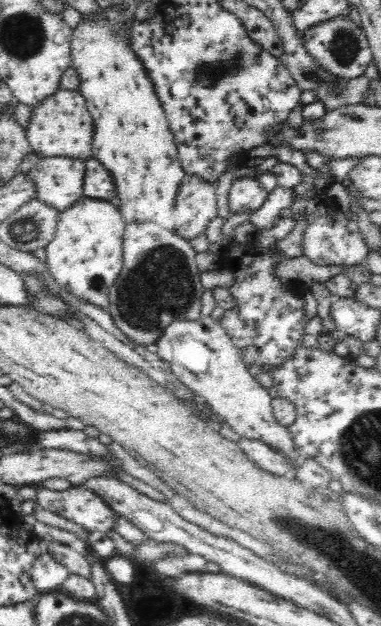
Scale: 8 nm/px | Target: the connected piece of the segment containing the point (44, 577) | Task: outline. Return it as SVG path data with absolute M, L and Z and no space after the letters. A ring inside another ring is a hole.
M48 552L41 554L29 571L31 582L40 594L59 592L62 584L71 574L62 563L52 558Z

